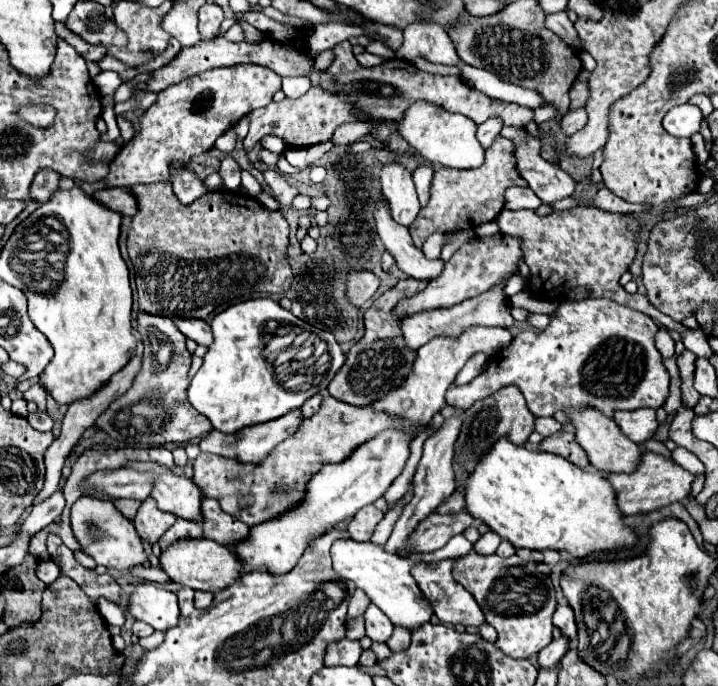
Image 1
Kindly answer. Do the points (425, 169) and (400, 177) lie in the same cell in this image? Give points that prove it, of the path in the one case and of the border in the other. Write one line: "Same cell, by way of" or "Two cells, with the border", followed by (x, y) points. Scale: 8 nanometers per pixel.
Two cells, with the border (412, 174), (421, 207)

